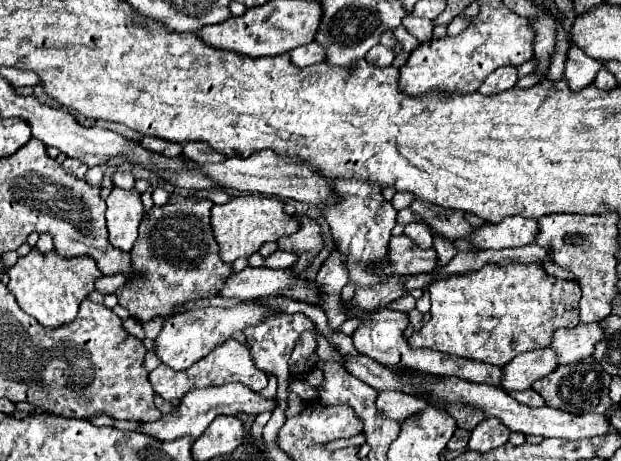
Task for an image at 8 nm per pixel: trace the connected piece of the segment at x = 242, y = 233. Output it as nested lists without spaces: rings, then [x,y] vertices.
[[[256,194],[238,196],[228,204],[214,204],[210,216],[212,216],[210,224],[218,242],[220,260],[228,264],[234,262],[236,258],[244,258],[258,252],[258,248],[264,242],[276,242],[280,236],[286,236],[298,230],[296,220],[284,214],[282,202],[276,200],[274,196],[256,196]]]

